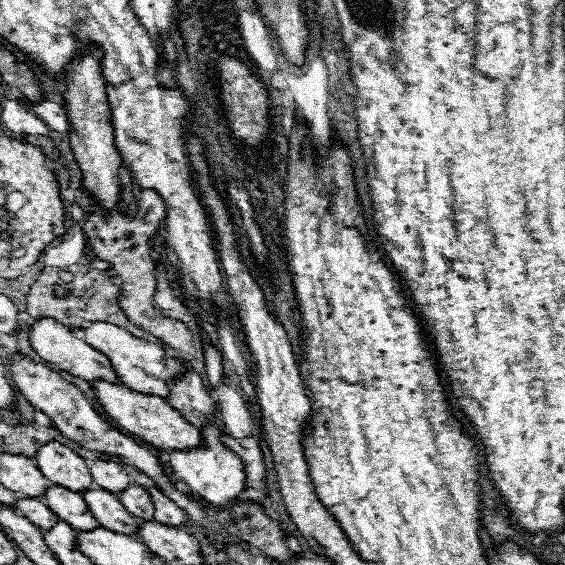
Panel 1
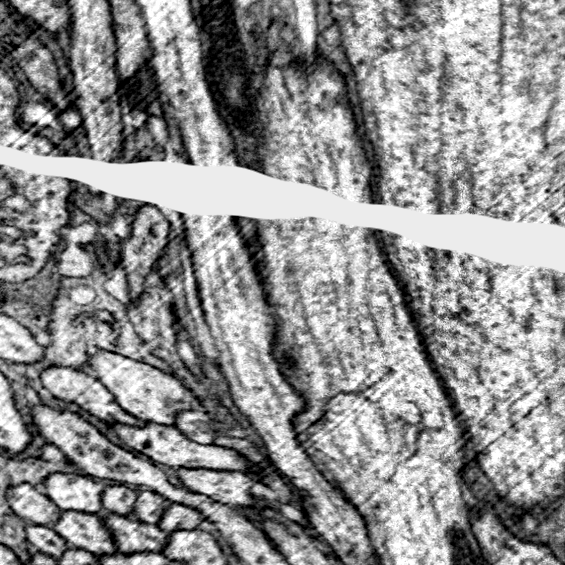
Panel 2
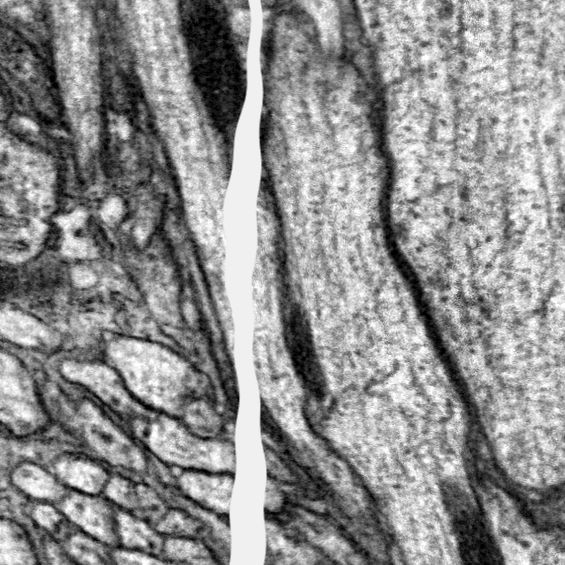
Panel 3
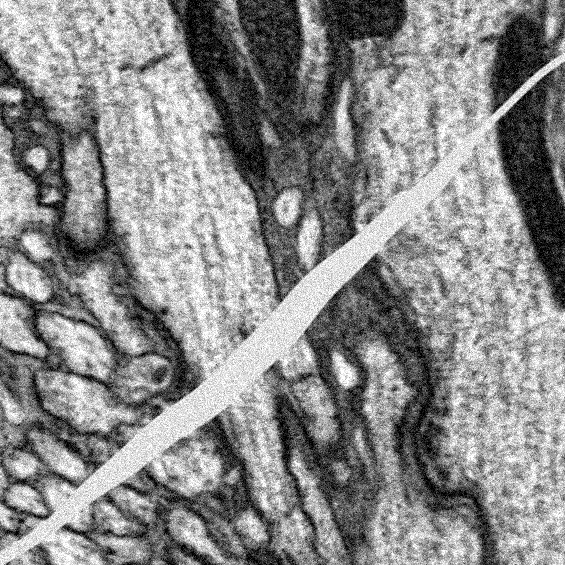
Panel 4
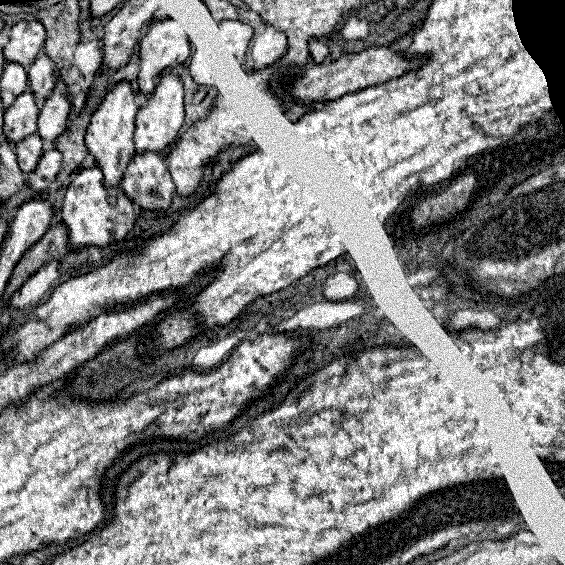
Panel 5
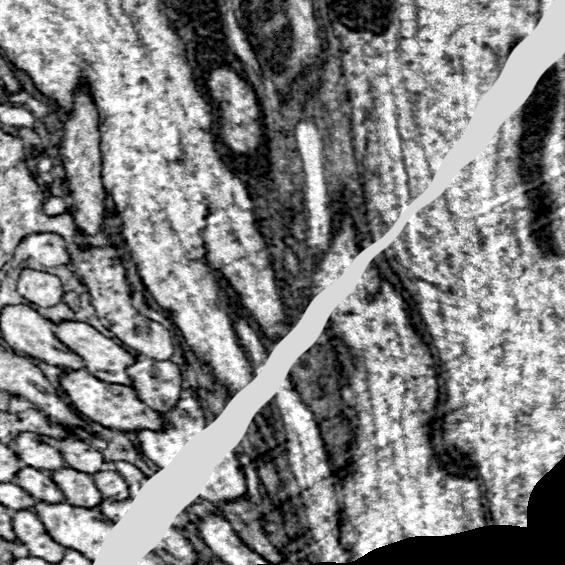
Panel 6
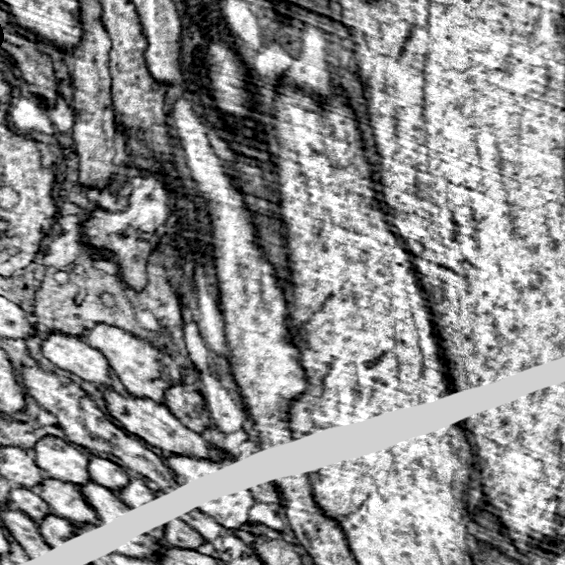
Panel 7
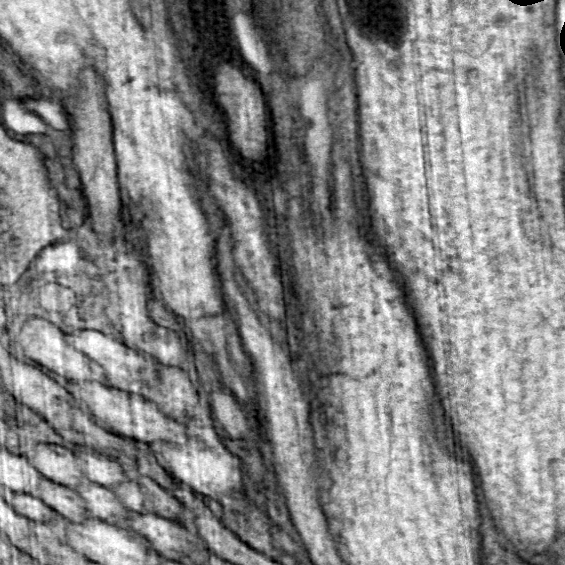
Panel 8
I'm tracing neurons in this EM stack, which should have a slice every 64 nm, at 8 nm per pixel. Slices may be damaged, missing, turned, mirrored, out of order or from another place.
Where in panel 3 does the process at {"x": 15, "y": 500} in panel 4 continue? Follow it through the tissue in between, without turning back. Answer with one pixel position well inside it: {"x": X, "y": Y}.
{"x": 96, "y": 516}

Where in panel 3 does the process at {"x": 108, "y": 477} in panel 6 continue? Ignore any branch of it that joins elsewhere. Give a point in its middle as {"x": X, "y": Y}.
{"x": 152, "y": 507}

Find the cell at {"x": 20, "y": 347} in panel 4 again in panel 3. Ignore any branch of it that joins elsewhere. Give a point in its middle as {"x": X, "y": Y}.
{"x": 105, "y": 382}

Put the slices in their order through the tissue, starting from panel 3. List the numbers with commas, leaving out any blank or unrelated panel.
3, 2, 7, 1, 8, 6, 5, 4

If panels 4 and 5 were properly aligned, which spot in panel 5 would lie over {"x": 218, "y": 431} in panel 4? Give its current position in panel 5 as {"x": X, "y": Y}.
{"x": 130, "y": 234}

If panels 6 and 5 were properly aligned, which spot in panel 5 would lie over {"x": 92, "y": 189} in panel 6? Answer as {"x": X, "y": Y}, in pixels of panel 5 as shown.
{"x": 345, "y": 83}

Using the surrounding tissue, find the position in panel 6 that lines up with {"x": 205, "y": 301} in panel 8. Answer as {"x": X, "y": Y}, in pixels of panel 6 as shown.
{"x": 196, "y": 294}

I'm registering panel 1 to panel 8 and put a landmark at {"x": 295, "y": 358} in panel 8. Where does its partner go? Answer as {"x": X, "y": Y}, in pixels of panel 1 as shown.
{"x": 297, "y": 362}

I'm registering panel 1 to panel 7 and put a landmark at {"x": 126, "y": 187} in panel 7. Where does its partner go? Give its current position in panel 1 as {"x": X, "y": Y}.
{"x": 132, "y": 191}

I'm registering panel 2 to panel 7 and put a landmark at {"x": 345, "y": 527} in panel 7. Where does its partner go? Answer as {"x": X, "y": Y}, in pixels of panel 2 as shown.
{"x": 362, "y": 523}

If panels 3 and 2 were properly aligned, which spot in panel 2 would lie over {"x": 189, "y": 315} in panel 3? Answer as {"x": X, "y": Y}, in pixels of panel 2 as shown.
{"x": 182, "y": 341}

